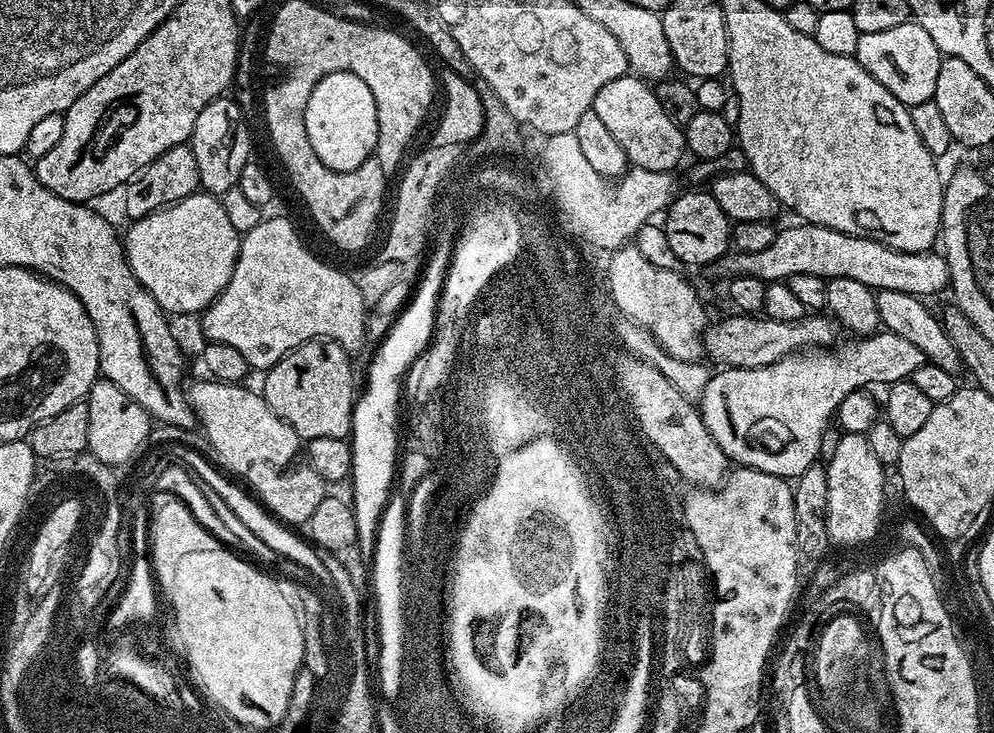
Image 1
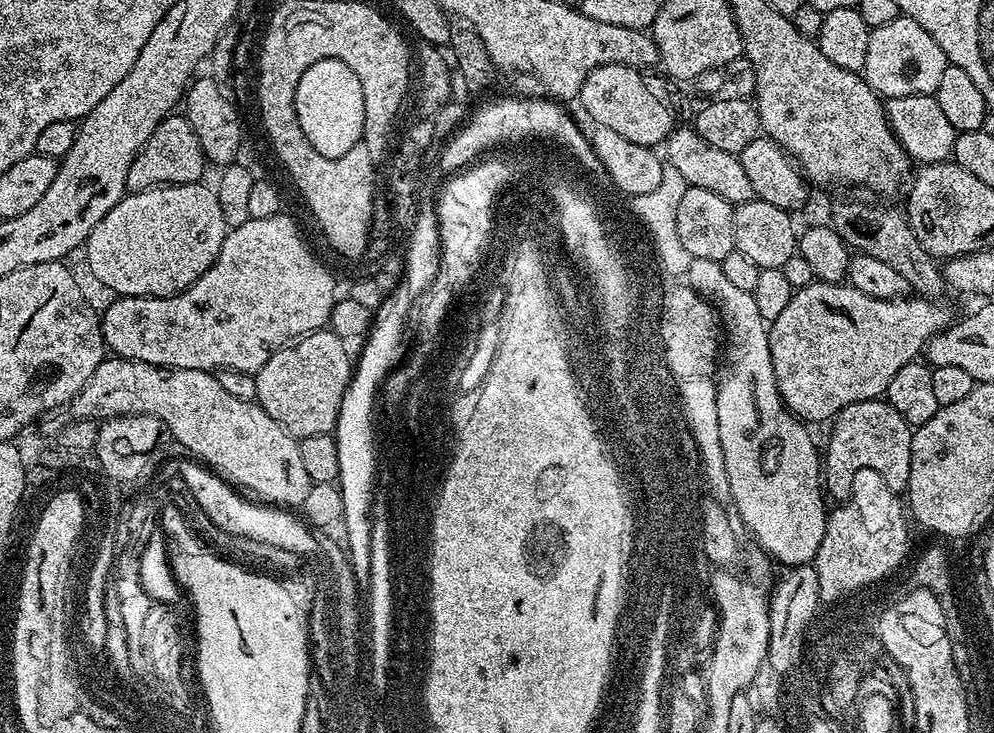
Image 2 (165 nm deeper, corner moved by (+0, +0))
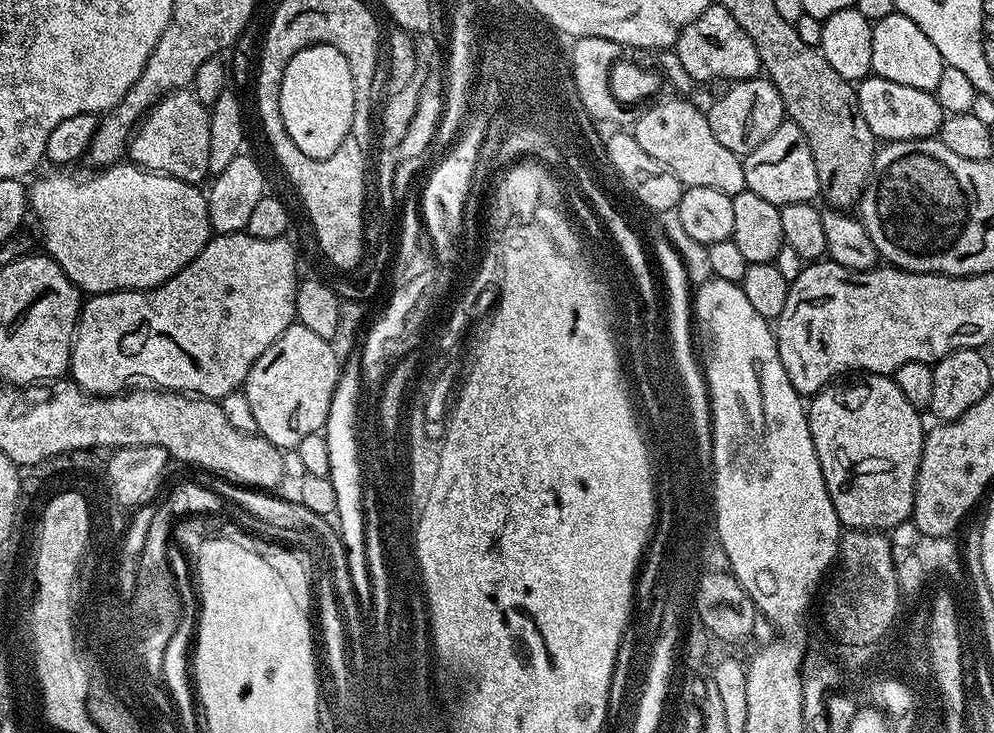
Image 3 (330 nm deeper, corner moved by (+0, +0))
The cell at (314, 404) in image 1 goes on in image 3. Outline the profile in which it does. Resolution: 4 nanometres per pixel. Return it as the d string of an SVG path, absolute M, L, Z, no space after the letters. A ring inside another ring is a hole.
M293 322L277 338L274 346L254 362L242 385L258 422L256 432L276 448L295 450L302 438L321 431L327 425L330 402L341 371L341 361L334 358L331 343L318 338L314 330L306 330L306 326Z

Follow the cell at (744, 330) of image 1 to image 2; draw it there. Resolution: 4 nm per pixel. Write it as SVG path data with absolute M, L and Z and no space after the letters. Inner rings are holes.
M814 282L805 288L797 288L792 293L790 303L786 306L786 310L782 310L782 314L778 314L778 318L774 318L768 324L768 341L770 342L770 358L774 362L774 378L776 385L780 391L780 396L784 400L784 404L788 407L788 411L798 420L807 422L809 425L820 424L831 421L846 406L850 406L854 402L862 402L863 400L875 400L883 397L887 393L890 386L890 378L894 378L894 374L898 374L898 370L902 370L902 366L913 363L917 359L916 356L925 351L928 341L933 340L939 332L944 331L950 323L948 312L943 308L943 303L934 300L925 300L923 298L897 298L894 300L879 300L870 294L862 294L862 290L852 287L847 282L838 284L821 284Z

